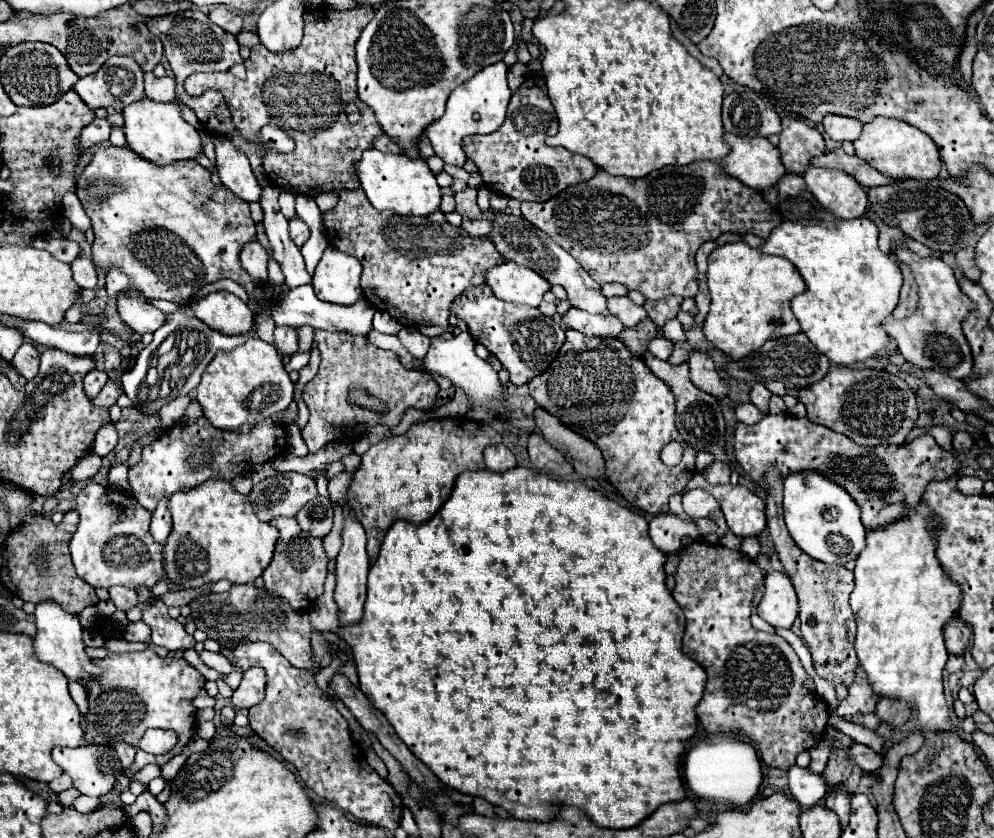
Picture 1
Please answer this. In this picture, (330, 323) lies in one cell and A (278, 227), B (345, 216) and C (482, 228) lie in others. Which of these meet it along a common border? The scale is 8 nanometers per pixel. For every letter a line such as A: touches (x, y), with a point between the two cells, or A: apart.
A: touches (300, 285)
B: touches (370, 303)
C: apart

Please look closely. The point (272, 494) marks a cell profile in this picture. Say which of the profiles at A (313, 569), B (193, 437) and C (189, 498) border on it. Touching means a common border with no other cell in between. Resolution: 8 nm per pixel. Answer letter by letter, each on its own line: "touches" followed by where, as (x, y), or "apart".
A: touches (281, 516)
B: touches (258, 464)
C: touches (255, 513)

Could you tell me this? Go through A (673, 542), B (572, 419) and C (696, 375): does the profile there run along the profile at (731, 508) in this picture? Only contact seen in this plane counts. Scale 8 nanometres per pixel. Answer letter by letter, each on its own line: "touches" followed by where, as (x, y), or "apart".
A: apart
B: touches (688, 482)
C: apart

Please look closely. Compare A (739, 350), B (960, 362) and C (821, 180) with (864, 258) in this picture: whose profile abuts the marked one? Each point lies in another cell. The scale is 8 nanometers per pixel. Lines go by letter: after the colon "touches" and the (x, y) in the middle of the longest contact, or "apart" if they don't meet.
A: touches (801, 277)
B: touches (883, 328)
C: touches (853, 218)

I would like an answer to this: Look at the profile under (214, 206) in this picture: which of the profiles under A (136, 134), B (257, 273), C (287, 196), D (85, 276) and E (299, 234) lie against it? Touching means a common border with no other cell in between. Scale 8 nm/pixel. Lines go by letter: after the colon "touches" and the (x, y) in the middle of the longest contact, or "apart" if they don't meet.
A: touches (155, 163)
B: touches (245, 268)
C: apart
D: touches (94, 263)
E: apart

